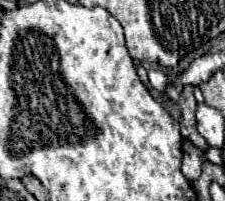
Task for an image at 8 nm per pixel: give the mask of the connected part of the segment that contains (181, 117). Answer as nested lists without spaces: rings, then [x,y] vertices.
[[[141,64],[137,66],[137,74],[139,74],[141,82],[147,86],[147,90],[151,92],[151,96],[153,96],[155,100],[159,100],[161,106],[163,106],[163,108],[165,108],[165,110],[179,122],[181,136],[187,138],[187,140],[191,140],[195,146],[207,150],[207,148],[209,148],[207,142],[199,136],[197,128],[195,128],[195,110],[197,110],[197,102],[195,102],[195,96],[193,96],[193,86],[191,86],[191,84],[185,86],[185,88],[181,90],[181,98],[179,98],[179,102],[173,102],[173,100],[169,100],[169,98],[165,96],[165,92],[157,92],[155,88],[149,86],[147,70],[145,70]]]

